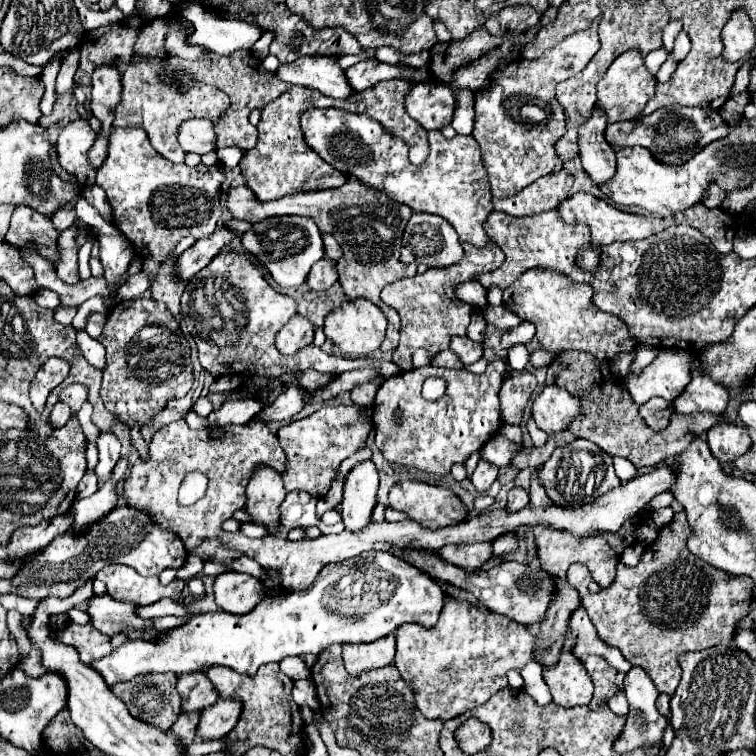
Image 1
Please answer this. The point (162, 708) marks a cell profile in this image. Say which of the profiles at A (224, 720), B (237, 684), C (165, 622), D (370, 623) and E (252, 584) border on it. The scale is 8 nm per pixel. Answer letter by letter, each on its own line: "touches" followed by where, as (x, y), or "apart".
A: apart
B: apart
C: apart
D: touches (146, 673)
E: apart

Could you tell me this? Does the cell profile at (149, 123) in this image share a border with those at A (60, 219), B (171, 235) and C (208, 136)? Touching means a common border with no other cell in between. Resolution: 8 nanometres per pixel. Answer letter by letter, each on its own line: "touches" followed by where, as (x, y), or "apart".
A: apart
B: touches (150, 142)
C: touches (180, 127)

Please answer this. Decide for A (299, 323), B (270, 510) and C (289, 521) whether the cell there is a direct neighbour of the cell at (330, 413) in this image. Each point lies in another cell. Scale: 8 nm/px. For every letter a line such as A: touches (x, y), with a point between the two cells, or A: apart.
A: apart
B: touches (282, 483)
C: touches (303, 491)

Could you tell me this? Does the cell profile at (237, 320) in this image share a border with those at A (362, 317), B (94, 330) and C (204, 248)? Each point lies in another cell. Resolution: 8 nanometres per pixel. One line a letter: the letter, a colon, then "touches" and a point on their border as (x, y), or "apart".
A: touches (350, 356)
B: apart
C: touches (203, 267)

